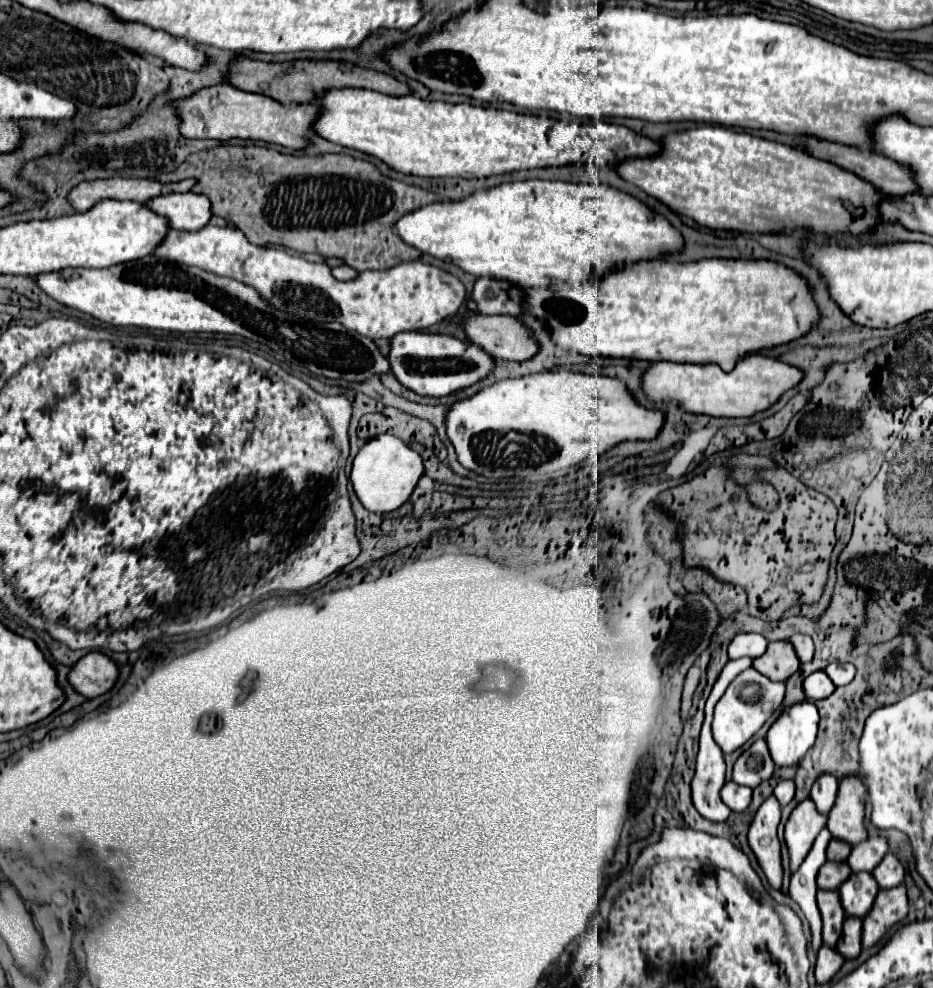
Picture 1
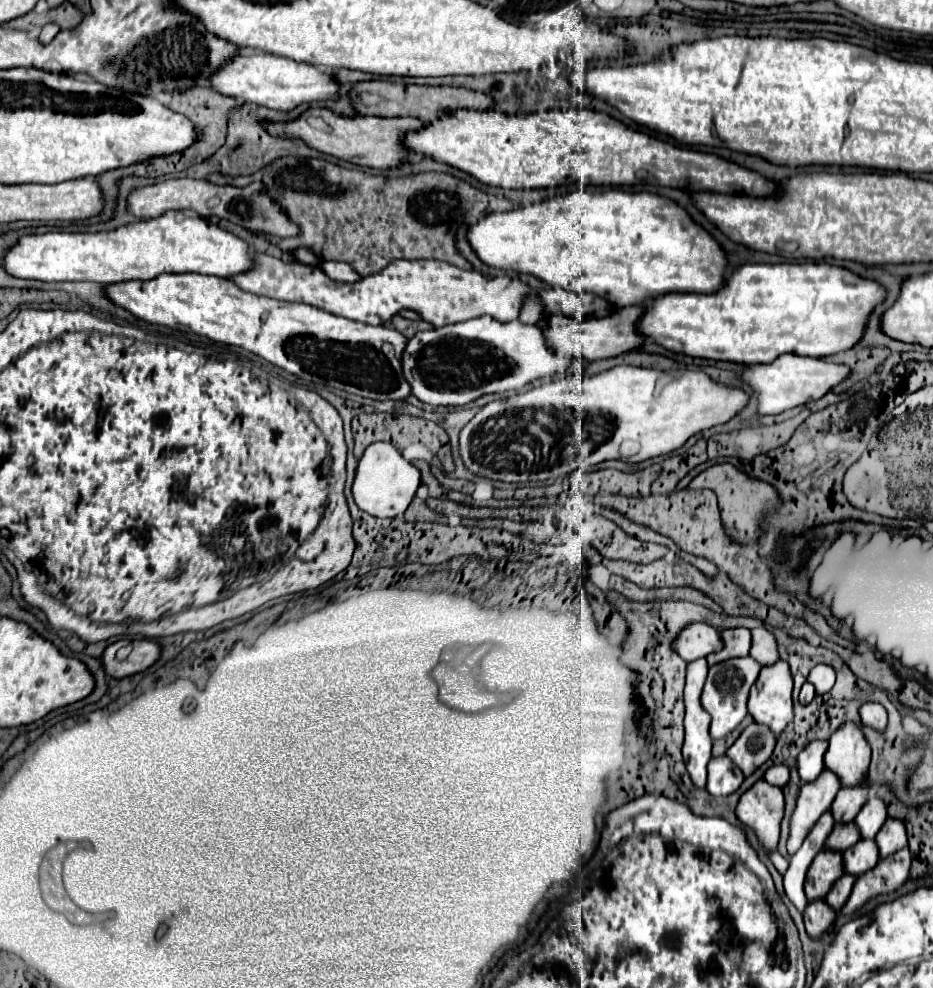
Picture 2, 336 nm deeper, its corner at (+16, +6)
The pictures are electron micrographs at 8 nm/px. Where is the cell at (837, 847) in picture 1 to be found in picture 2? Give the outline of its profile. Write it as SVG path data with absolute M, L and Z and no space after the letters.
M866 778L864 784L860 784L860 788L840 788L830 808L836 822L852 822L856 818L856 812L860 812L868 798L868 786L870 784Z

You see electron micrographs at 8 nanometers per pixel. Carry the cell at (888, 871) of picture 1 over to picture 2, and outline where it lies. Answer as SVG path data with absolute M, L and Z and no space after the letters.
M888 818L884 822L884 826L880 828L880 832L876 834L876 844L880 848L880 856L888 856L888 854L904 848L908 844L904 822L896 820L896 818Z

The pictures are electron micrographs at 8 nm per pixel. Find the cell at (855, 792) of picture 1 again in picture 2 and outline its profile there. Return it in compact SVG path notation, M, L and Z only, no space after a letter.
M842 724L830 736L828 742L830 742L830 746L824 756L826 768L830 768L842 780L842 786L858 786L864 780L864 776L868 772L868 764L870 764L870 744L866 742L860 726L858 724Z

